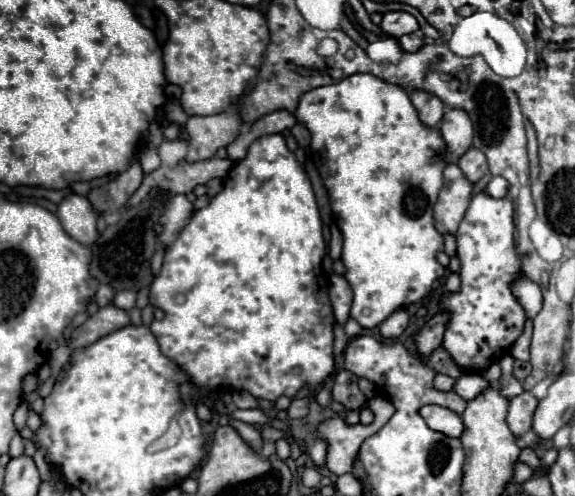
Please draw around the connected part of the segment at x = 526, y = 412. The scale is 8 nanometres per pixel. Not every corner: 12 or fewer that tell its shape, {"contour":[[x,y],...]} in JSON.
{"contour":[[531,391],[509,401],[507,425],[515,435],[531,429],[537,399]]}

